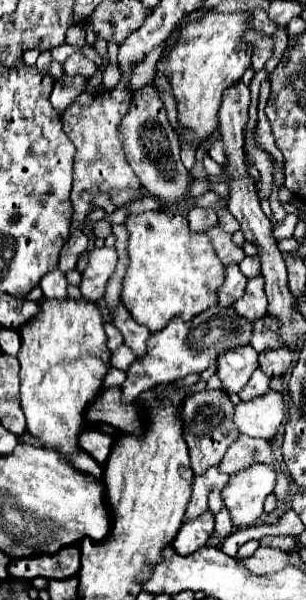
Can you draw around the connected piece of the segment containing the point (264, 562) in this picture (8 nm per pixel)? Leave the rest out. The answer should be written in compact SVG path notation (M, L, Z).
M258 547L256 553L246 557L242 563L246 569L250 569L256 575L268 575L268 573L276 573L288 565L288 553L282 549Z

